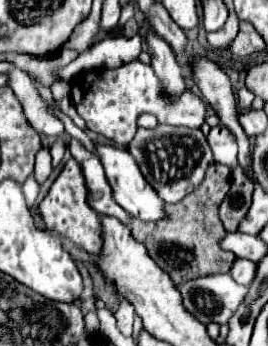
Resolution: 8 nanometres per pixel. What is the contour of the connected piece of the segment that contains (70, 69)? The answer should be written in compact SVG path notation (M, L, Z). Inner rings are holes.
M136 34L134 38L118 36L118 38L104 38L90 49L84 51L64 68L56 70L61 80L71 81L80 73L101 68L118 68L126 62L132 62L138 58L144 46L144 36Z

